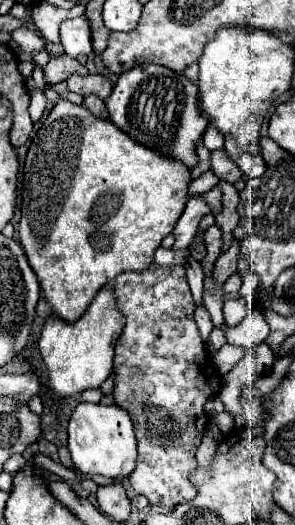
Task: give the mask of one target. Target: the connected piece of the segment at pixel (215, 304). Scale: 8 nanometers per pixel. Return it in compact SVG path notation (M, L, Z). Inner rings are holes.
M204 287L203 291L204 305L210 313L214 327L220 328L224 324L223 306L225 300L218 296L212 296Z

